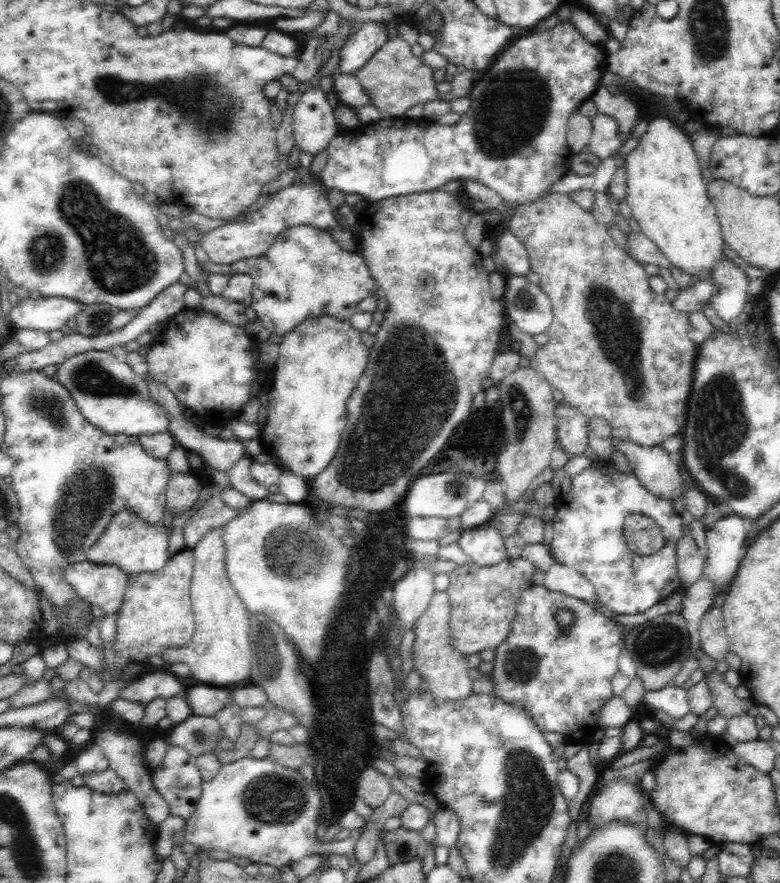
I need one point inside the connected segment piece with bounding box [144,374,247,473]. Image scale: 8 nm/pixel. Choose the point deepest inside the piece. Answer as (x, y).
(220, 454)

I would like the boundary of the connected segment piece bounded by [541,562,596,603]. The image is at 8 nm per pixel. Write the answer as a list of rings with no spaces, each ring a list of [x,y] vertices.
[[[552,562],[546,572],[542,572],[542,584],[548,590],[563,592],[572,598],[592,603],[596,600],[596,593],[592,584],[588,582],[577,570],[560,562]]]

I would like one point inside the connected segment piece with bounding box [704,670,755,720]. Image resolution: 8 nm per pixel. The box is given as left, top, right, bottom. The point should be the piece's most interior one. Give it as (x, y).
(725, 701)

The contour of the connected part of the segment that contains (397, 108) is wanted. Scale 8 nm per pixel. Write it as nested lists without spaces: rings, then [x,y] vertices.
[[[397,36],[388,39],[354,75],[372,99],[372,104],[380,111],[381,118],[390,119],[404,115],[406,110],[415,104],[440,100],[433,72],[430,65],[416,57],[408,42]]]

